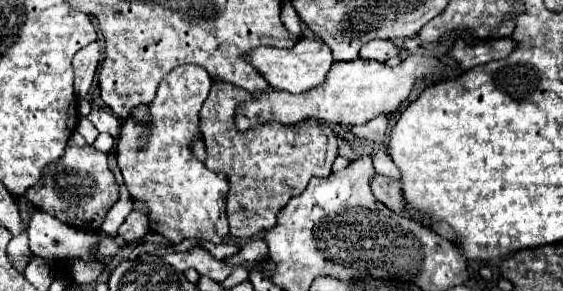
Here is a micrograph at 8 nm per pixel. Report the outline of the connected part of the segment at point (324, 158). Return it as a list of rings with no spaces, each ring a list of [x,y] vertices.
[[[213,82],[211,92],[201,108],[201,132],[205,140],[205,152],[207,160],[205,166],[217,172],[227,174],[229,178],[229,192],[227,192],[227,218],[229,218],[229,230],[231,236],[235,238],[251,238],[259,232],[267,232],[273,228],[277,212],[293,198],[299,196],[309,180],[313,176],[329,176],[331,174],[331,164],[337,158],[337,138],[329,124],[319,122],[319,120],[307,120],[299,124],[279,124],[279,122],[261,122],[245,132],[241,132],[235,124],[235,108],[243,102],[253,100],[255,96],[249,94],[243,88],[231,86],[231,84],[221,84]]]

